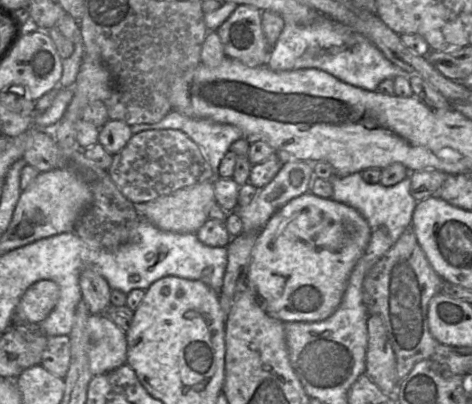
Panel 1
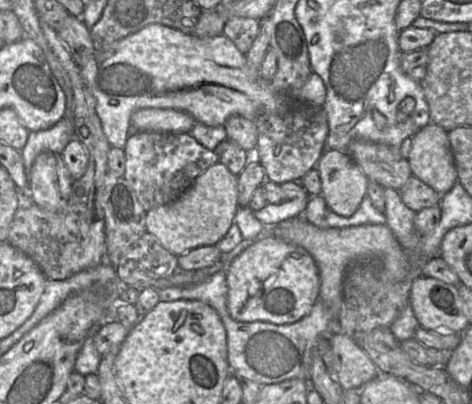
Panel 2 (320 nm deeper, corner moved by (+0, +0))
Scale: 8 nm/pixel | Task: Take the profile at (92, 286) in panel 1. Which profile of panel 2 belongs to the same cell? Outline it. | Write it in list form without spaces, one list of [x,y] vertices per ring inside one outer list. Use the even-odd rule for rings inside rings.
[[[41,152],[29,171],[31,199],[47,211],[59,211],[68,203],[73,181],[61,154]]]

